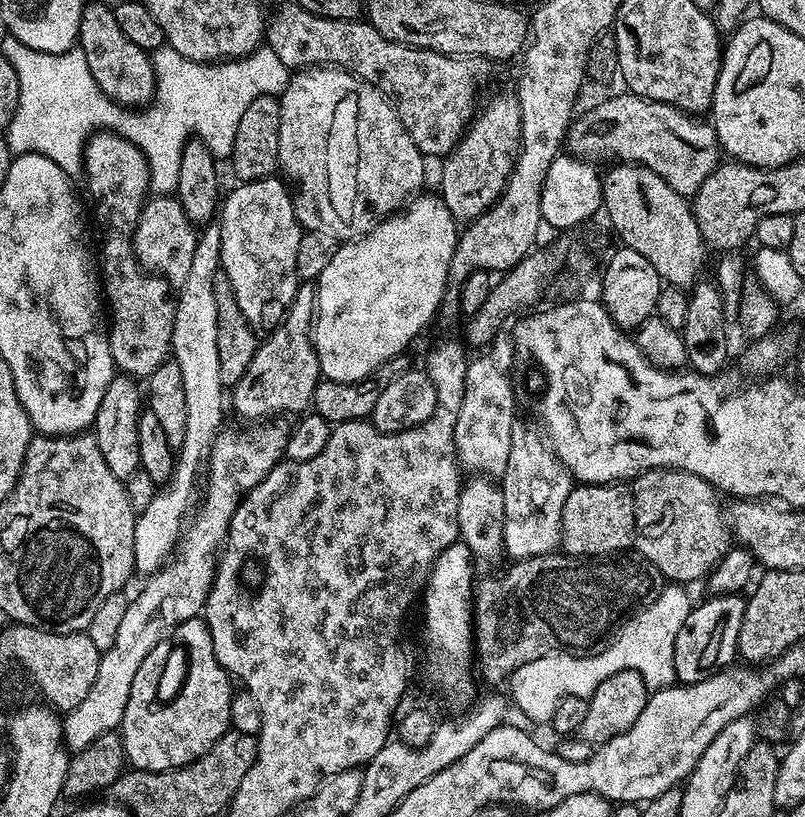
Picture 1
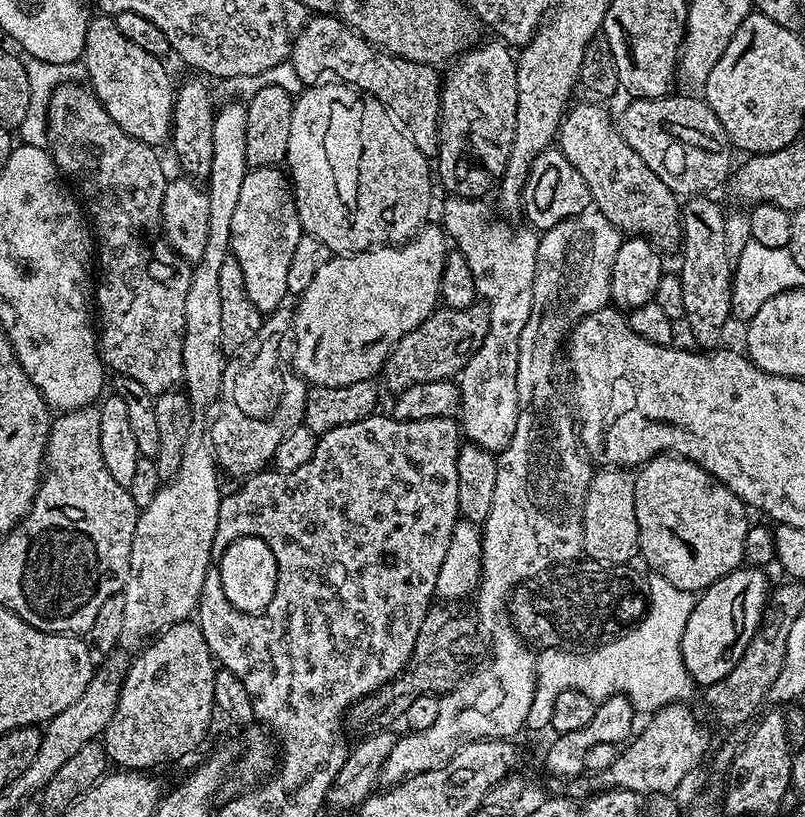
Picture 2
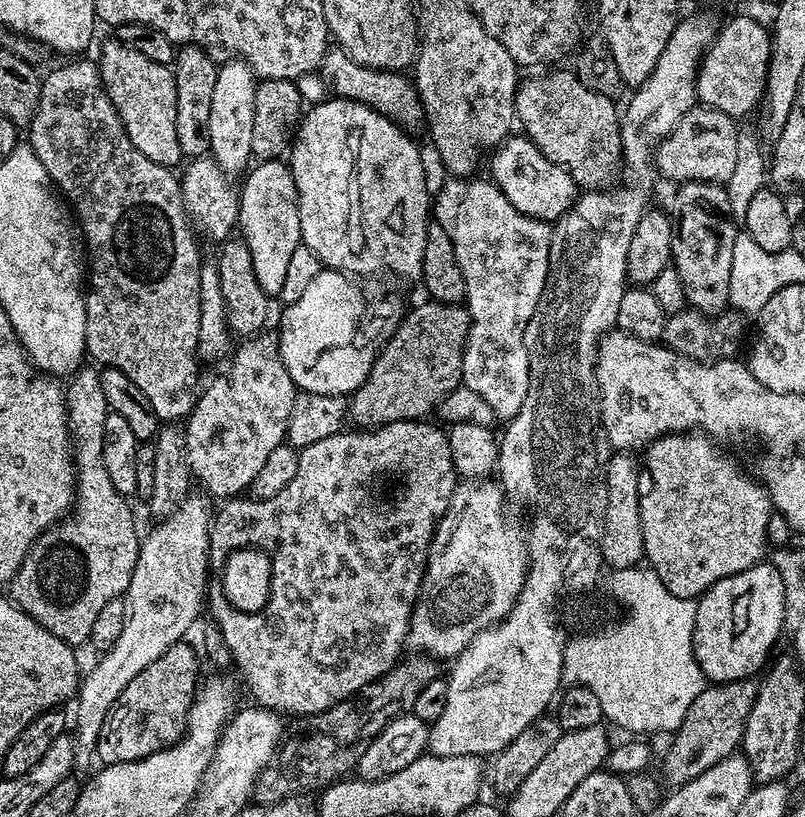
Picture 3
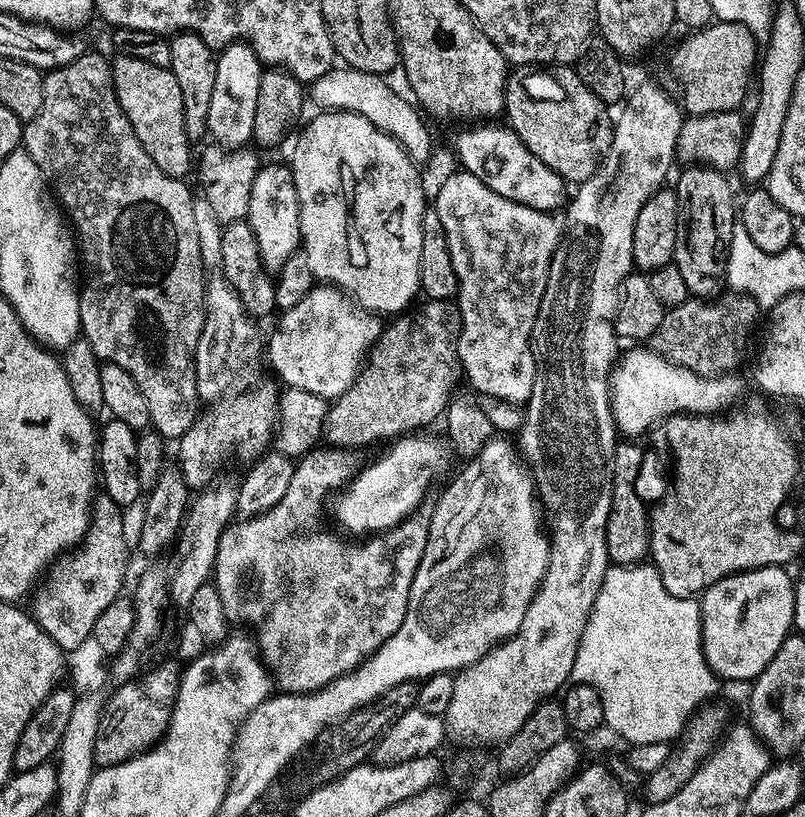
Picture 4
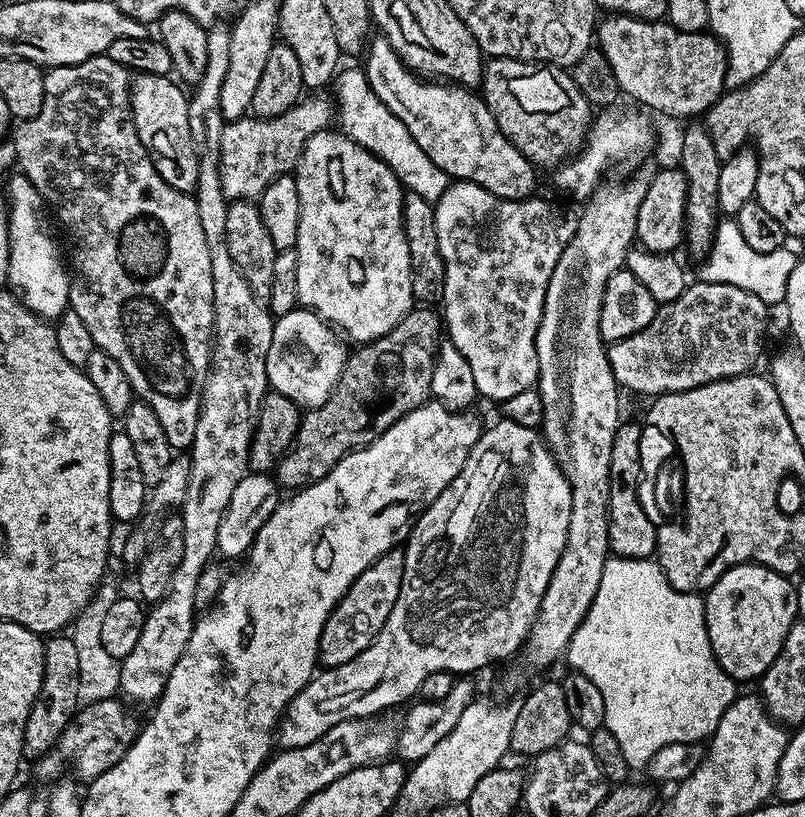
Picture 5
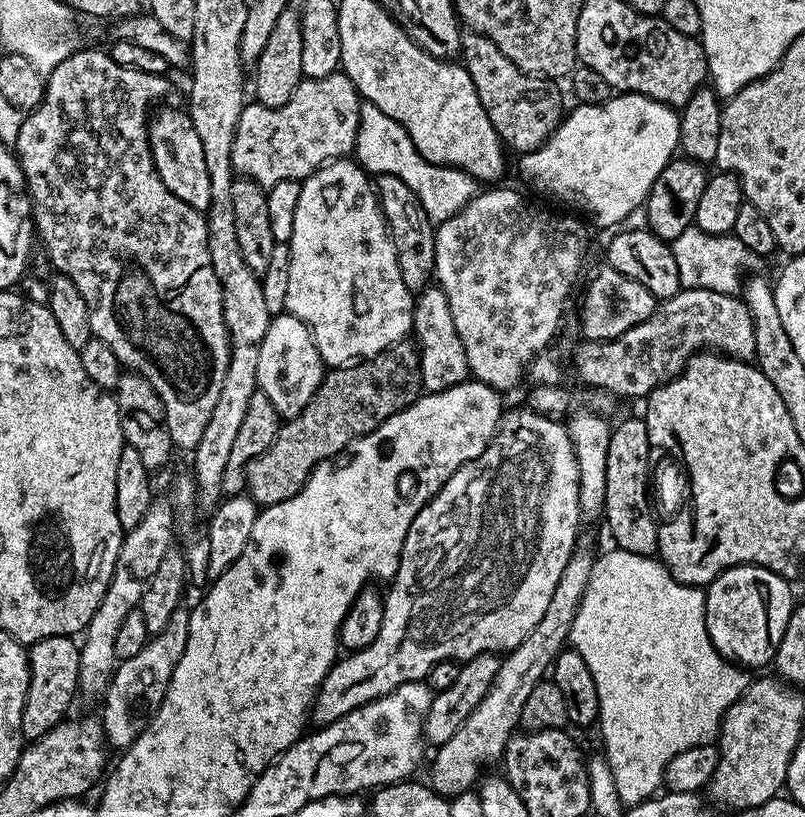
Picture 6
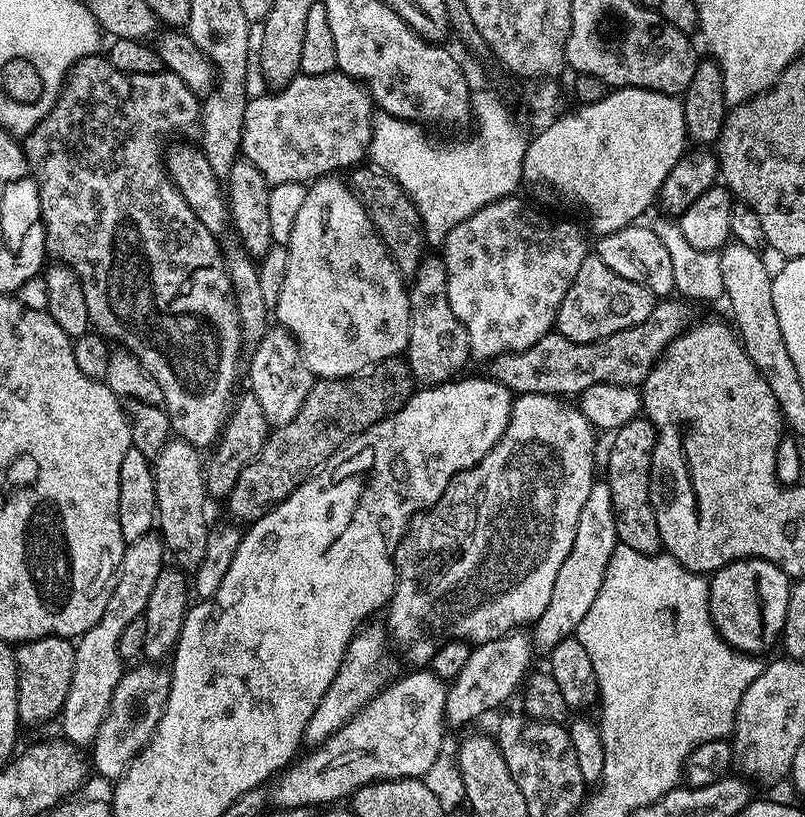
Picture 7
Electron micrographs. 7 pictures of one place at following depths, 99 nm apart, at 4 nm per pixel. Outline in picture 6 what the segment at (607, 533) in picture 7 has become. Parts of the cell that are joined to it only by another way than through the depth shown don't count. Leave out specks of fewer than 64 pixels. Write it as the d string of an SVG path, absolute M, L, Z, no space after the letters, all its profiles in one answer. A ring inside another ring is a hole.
M584 542L577 545L570 562L566 562L566 570L562 570L562 578L558 578L558 586L554 586L554 598L550 598L550 606L546 606L542 622L538 622L538 626L534 626L534 630L526 634L522 643L501 659L500 669L486 698L478 702L478 706L464 720L460 729L445 744L435 749L436 757L432 760L430 786L441 796L451 798L469 791L481 775L480 767L495 756L496 759L503 757L508 740L520 723L522 706L529 697L530 690L533 690L536 683L545 679L546 673L556 663L556 655L565 651L566 641L574 618L578 614L578 606L582 602L586 586L590 582L596 558L597 553L592 552L590 545Z

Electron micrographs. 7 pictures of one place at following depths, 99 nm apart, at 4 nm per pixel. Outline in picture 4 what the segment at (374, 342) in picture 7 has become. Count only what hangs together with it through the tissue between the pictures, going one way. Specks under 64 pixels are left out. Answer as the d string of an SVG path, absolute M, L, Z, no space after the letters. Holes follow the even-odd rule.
M324 110L316 115L320 116L314 117L304 129L303 127L299 129L300 137L297 138L296 145L292 148L292 160L290 159L294 186L298 190L298 202L300 203L300 239L304 257L310 262L310 270L317 281L339 288L359 307L373 314L403 313L409 307L407 304L420 292L418 258L422 258L422 234L424 233L422 218L426 201L424 201L424 184L420 181L419 170L416 169L419 168L417 161L408 157L404 147L393 136L388 136L382 130L378 130L378 126L366 122L366 118L358 114Z

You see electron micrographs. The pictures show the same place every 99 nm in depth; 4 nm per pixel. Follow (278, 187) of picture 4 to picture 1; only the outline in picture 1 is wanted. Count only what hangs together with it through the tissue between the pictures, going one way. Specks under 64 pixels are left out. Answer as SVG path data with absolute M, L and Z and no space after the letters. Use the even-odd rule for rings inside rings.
M283 179L249 180L237 183L232 193L222 200L222 211L218 223L222 230L220 266L234 286L234 298L242 306L242 314L261 333L267 334L288 315L288 308L294 302L296 289L302 281L296 275L298 266L298 242L302 235L300 219L296 217L296 205L289 185Z

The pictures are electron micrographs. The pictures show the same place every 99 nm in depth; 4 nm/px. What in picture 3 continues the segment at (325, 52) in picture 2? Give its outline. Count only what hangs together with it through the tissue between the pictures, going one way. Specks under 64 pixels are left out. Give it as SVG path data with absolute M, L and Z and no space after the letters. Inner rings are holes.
M336 46L324 55L324 63L318 69L337 97L345 100L357 100L359 104L366 104L374 111L380 112L395 122L401 129L412 130L425 123L424 107L420 95L416 92L415 83L408 80L399 71L385 72L382 68L367 68L354 62L344 53L344 49Z

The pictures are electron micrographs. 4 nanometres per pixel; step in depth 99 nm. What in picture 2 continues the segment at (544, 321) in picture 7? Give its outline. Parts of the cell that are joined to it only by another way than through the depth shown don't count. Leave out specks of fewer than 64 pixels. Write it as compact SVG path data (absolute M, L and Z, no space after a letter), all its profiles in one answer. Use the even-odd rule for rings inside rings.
M448 196L444 204L444 221L442 227L451 243L470 262L470 274L474 274L476 295L488 305L490 328L486 330L486 338L482 346L466 362L466 366L458 377L460 390L459 407L464 413L458 416L458 423L463 435L473 444L486 451L499 454L506 446L510 446L510 438L514 438L514 430L518 422L521 400L518 398L516 371L518 370L518 338L522 338L522 330L526 327L526 318L530 318L530 310L534 302L534 278L536 277L536 251L540 236L531 227L515 228L507 224L483 199L467 200L461 196Z

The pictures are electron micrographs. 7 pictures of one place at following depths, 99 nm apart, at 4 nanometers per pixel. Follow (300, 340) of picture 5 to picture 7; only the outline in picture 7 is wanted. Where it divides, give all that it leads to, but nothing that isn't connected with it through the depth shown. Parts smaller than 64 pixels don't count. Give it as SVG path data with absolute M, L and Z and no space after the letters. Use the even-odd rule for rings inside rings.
M276 326L265 332L264 337L255 345L256 353L252 356L252 361L248 364L248 380L250 390L254 398L258 398L258 406L262 408L262 414L266 414L266 422L273 428L278 429L286 426L294 414L302 406L306 394L311 390L314 377L310 369L304 365L304 359L300 356L300 347L296 345L292 335L284 331L283 328Z

